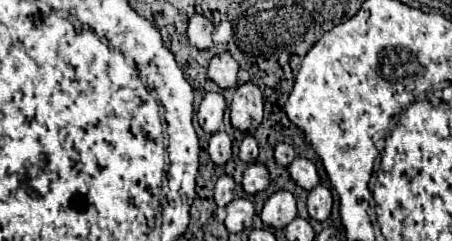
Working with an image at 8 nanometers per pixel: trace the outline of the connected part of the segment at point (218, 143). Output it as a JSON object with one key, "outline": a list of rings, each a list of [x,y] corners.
{"outline":[[[217,131],[215,135],[211,135],[207,151],[215,165],[227,163],[227,159],[231,157],[231,137],[225,131]]]}

